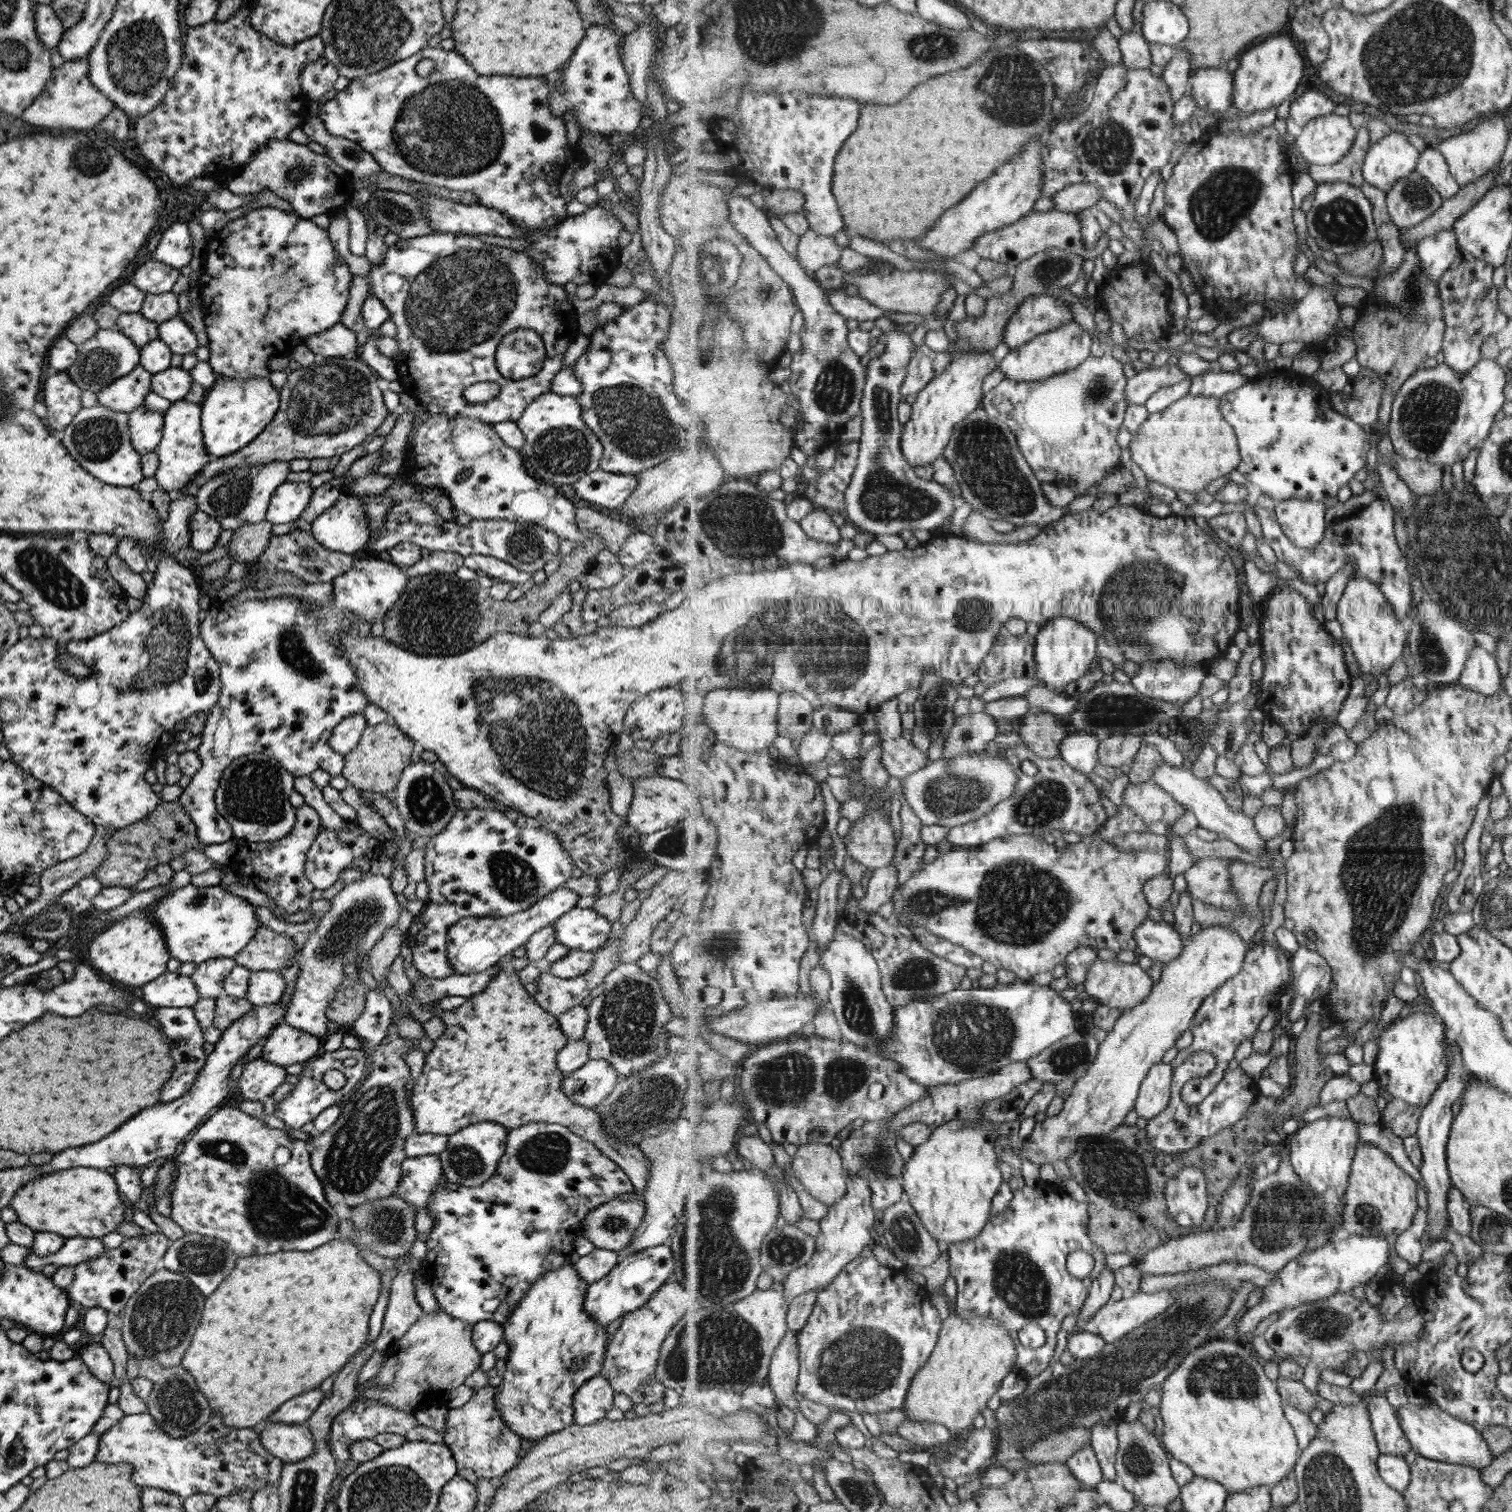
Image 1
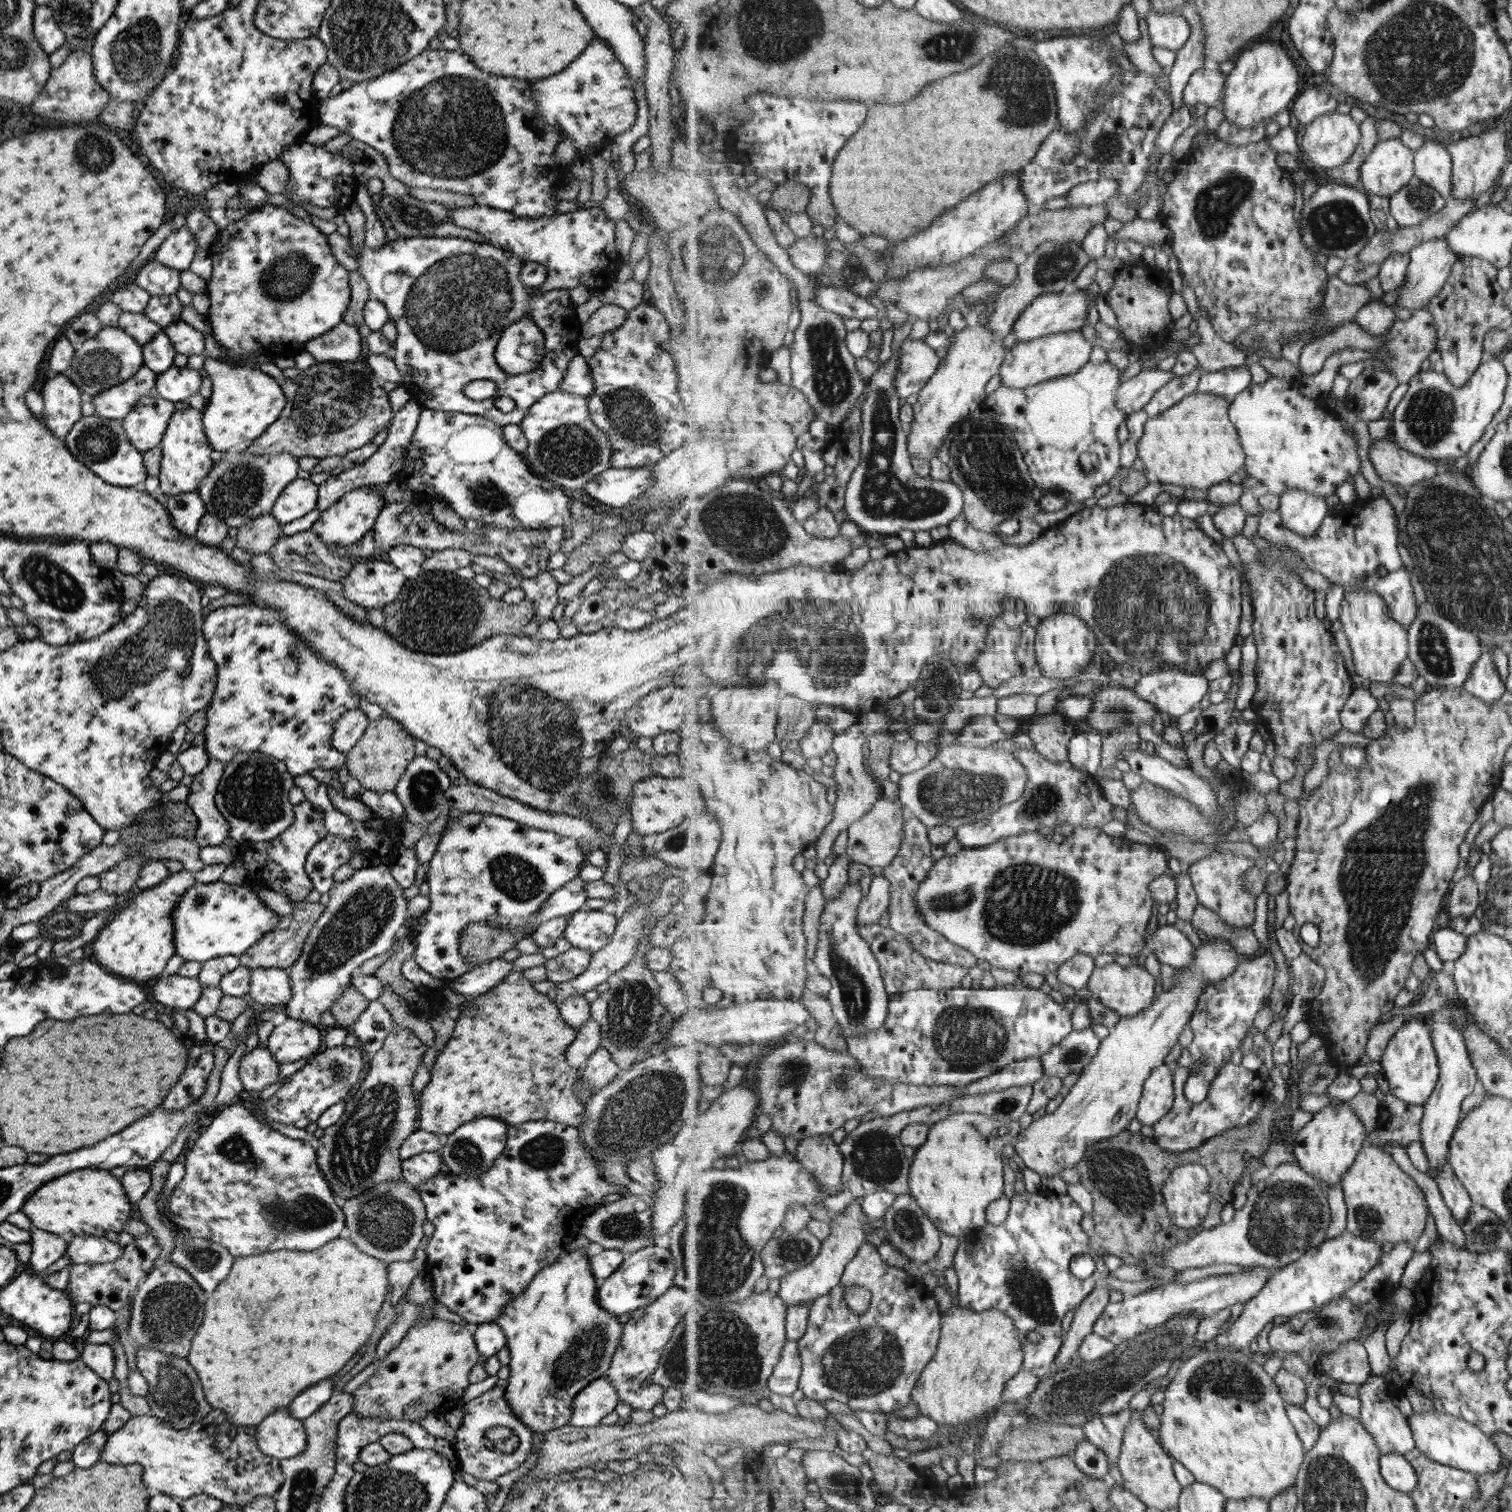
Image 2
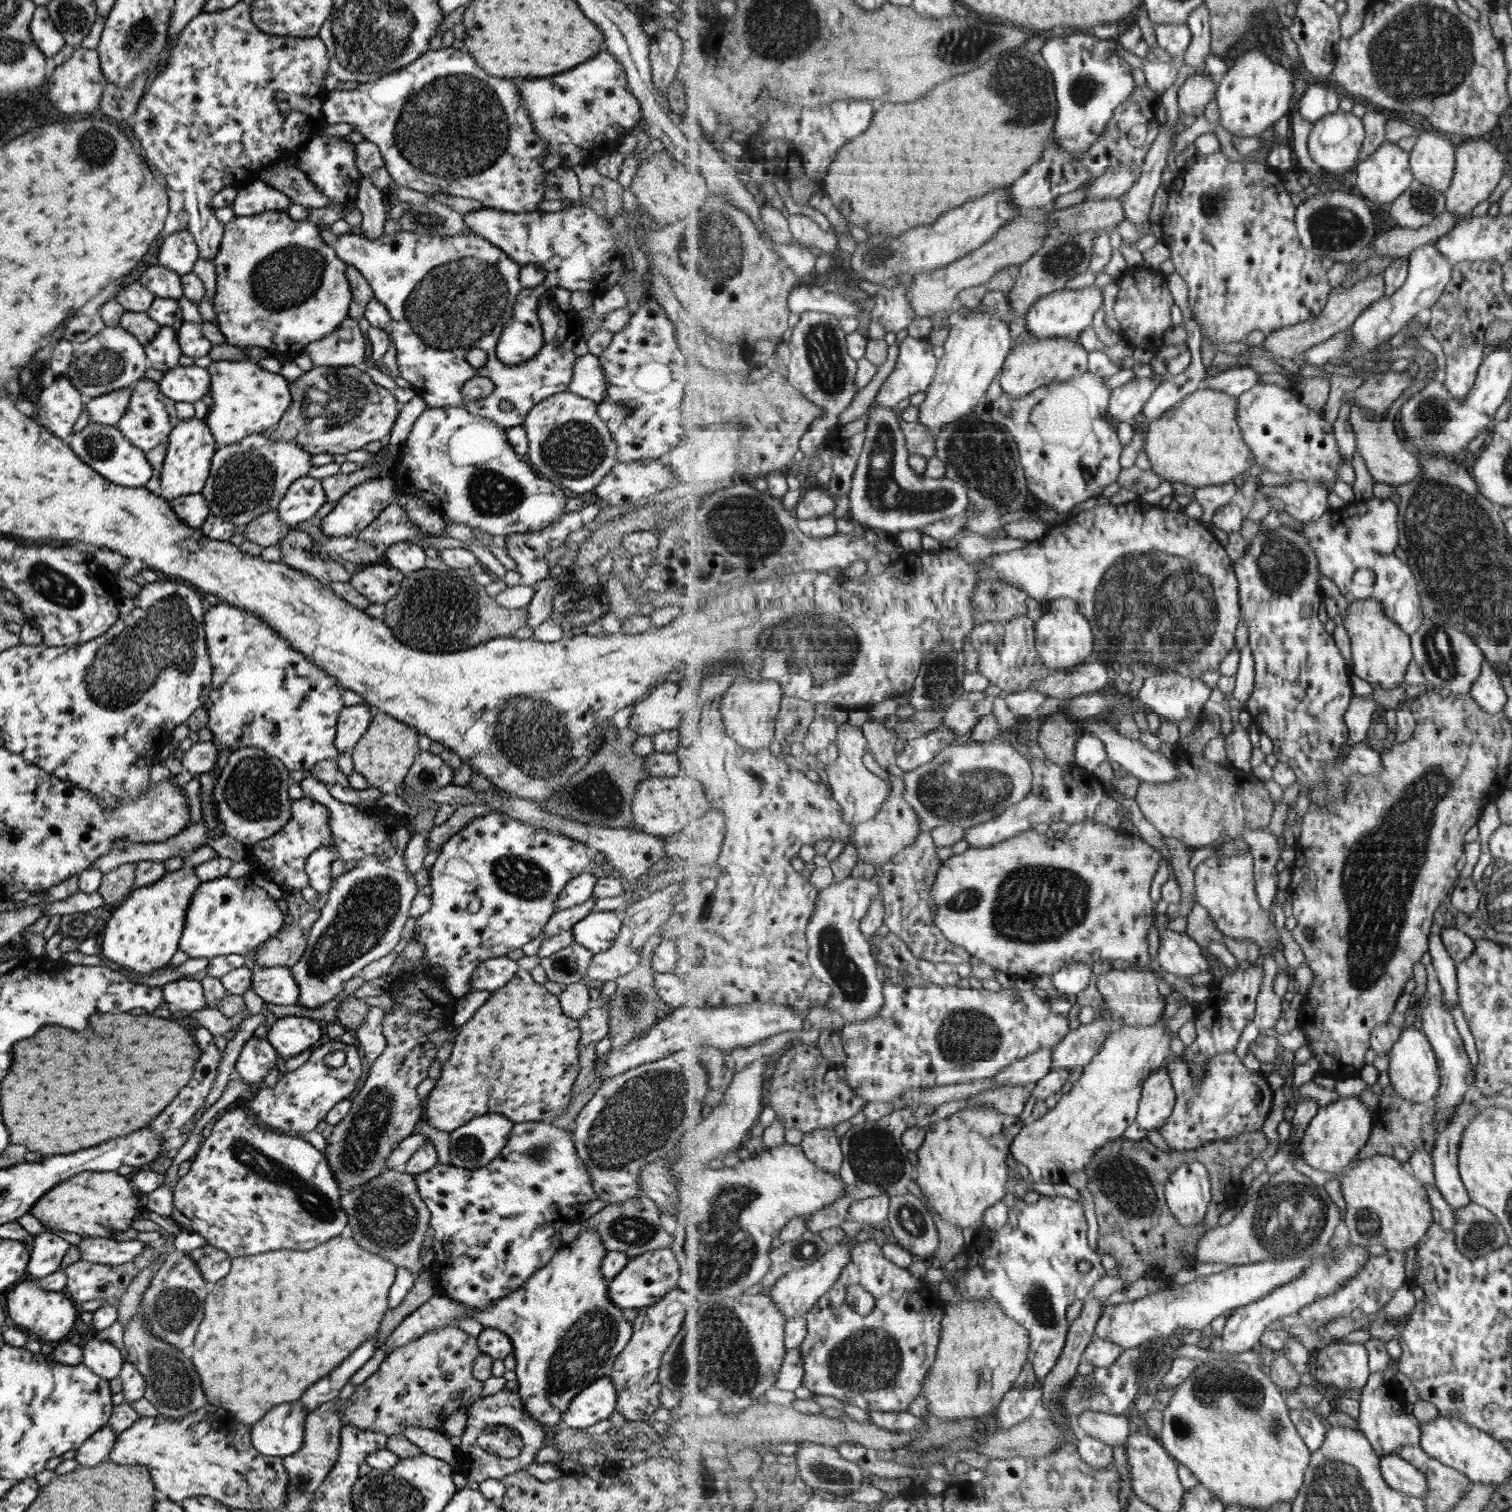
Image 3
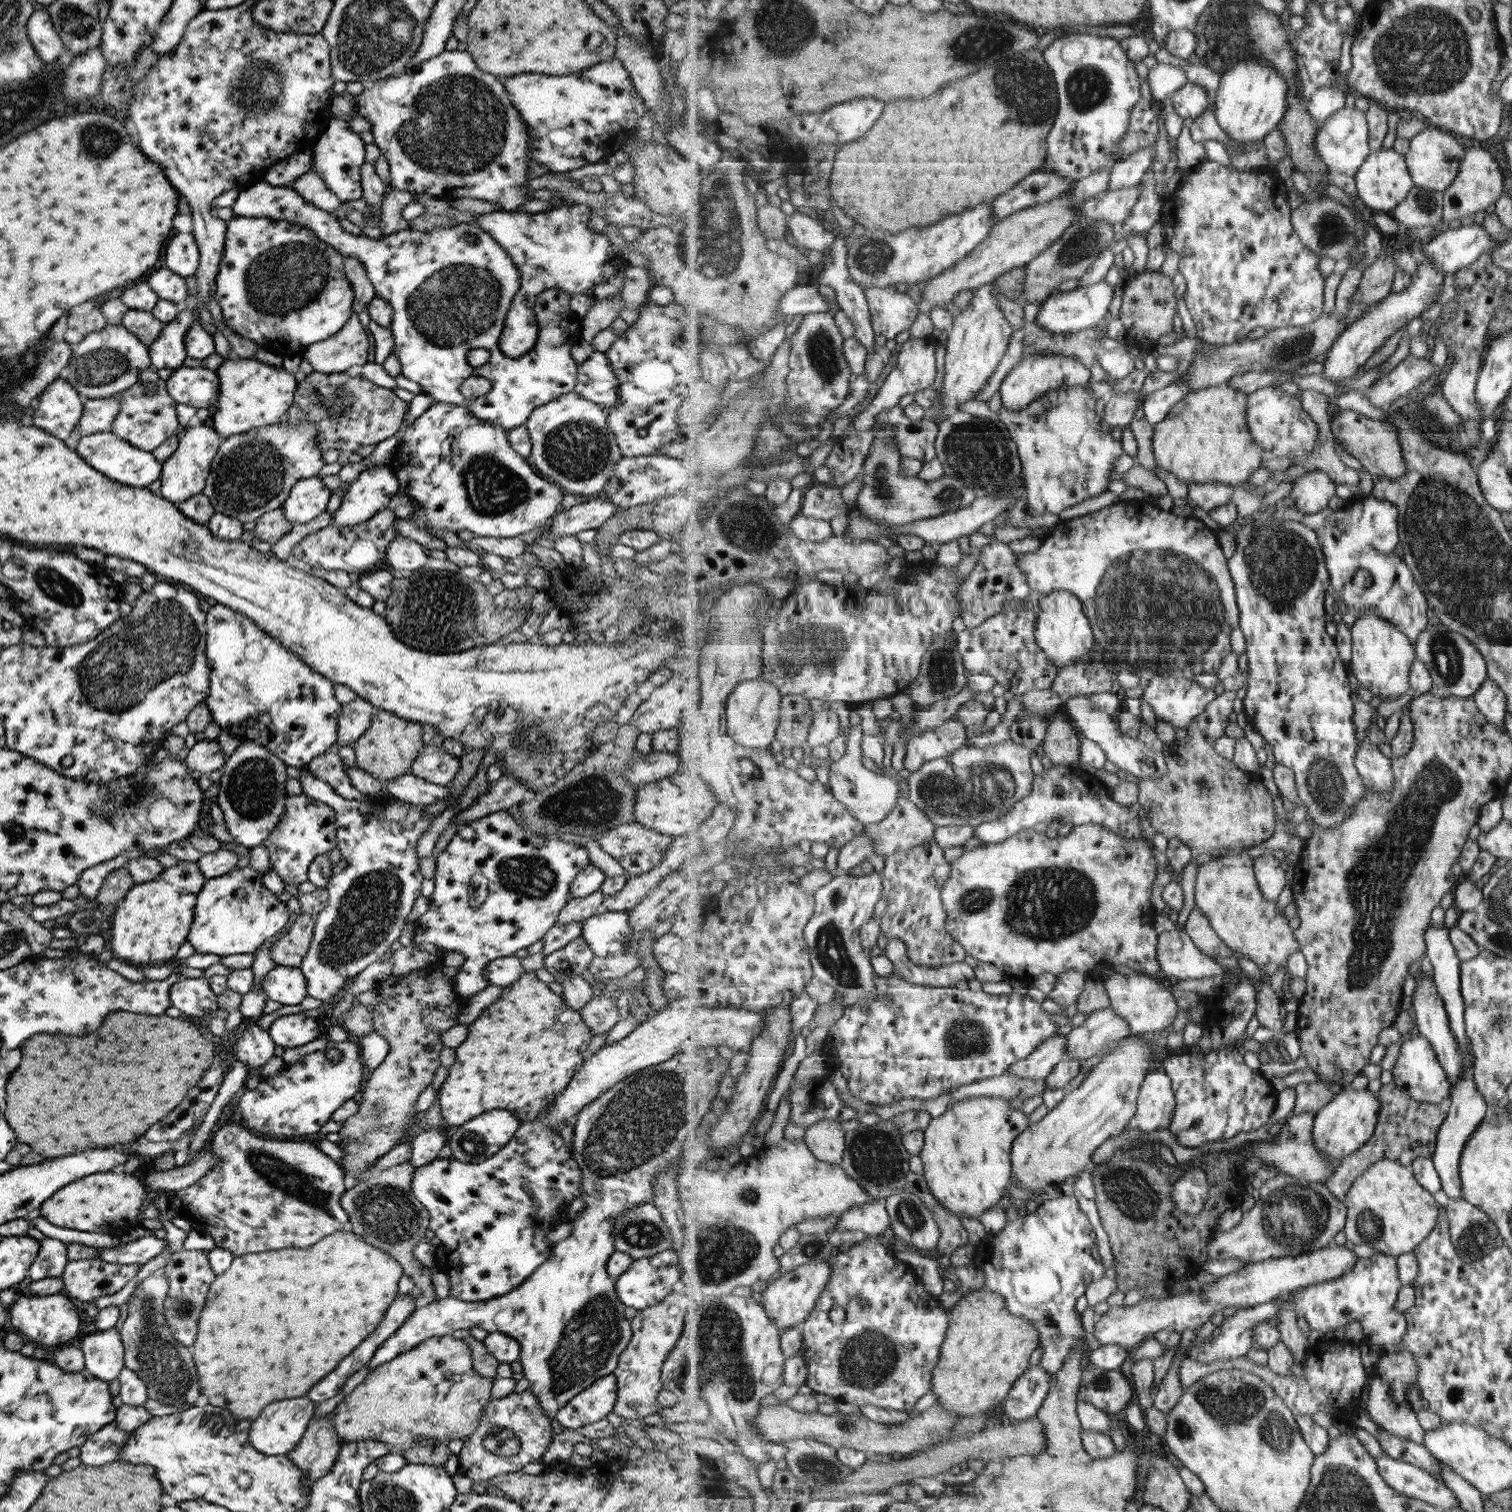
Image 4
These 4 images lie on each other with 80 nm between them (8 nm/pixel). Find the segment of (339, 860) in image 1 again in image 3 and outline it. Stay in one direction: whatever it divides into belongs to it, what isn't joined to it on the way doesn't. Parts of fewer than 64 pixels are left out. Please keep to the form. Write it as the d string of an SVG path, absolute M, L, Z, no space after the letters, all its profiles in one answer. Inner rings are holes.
M333 845L320 846L316 848L309 856L307 856L304 871L308 876L308 885L315 890L315 892L327 892L332 881L329 873L329 866L333 860L340 858L335 851Z

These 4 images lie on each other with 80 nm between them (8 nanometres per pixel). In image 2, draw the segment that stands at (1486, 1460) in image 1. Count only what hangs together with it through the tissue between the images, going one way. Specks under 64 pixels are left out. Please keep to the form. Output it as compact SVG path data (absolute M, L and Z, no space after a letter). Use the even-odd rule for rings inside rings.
M1435 1407L1431 1412L1413 1413L1408 1418L1417 1449L1430 1457L1430 1460L1439 1462L1439 1465L1462 1469L1477 1478L1483 1474L1495 1474L1505 1466L1505 1458L1501 1456L1501 1450L1493 1444L1491 1436L1483 1433L1483 1430L1473 1423L1446 1414L1439 1407Z

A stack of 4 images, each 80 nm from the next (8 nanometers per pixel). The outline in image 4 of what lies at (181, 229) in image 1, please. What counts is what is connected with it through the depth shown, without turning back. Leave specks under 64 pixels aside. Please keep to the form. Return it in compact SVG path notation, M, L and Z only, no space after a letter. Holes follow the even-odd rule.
M174 232L164 244L162 256L163 266L183 278L193 275L198 267L198 246L190 232Z

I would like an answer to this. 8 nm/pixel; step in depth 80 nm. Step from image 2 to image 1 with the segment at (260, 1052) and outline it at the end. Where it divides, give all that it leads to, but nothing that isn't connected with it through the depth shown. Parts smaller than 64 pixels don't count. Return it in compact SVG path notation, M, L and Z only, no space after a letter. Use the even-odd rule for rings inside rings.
M258 1056L242 1067L238 1078L239 1094L245 1100L262 1101L265 1096L275 1092L287 1076L283 1067L279 1067Z

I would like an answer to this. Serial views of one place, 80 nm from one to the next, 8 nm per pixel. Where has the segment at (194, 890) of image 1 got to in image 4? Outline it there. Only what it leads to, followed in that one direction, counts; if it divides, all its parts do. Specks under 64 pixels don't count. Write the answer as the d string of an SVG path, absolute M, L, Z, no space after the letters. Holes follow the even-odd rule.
M246 866L241 869L234 867L221 876L205 879L196 894L193 922L185 938L195 953L219 957L253 953L261 943L277 935L285 926L290 916L285 910L285 904L263 885L261 875Z

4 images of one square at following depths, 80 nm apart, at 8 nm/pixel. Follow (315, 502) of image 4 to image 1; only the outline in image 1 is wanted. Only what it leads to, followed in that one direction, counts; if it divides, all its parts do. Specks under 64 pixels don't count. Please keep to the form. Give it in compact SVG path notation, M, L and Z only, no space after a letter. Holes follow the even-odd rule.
M283 482L271 494L264 520L271 525L291 523L307 508L313 490L303 482Z

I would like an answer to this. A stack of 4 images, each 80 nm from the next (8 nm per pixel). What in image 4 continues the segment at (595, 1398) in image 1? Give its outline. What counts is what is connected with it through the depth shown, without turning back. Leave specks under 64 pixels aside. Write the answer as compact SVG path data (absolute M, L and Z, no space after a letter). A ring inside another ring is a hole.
M613 1373L593 1381L585 1390L573 1396L555 1411L553 1418L565 1429L579 1429L605 1419L613 1411L616 1400L616 1380Z

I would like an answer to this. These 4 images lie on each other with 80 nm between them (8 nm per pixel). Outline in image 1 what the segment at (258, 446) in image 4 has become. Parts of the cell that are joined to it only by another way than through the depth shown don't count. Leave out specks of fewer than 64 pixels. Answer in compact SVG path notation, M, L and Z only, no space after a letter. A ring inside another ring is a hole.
M271 461L271 463L253 464L247 468L238 467L227 470L211 478L200 486L195 496L195 505L201 513L219 523L223 530L235 530L242 525L263 521L269 506L271 494L279 484L286 482L289 462Z

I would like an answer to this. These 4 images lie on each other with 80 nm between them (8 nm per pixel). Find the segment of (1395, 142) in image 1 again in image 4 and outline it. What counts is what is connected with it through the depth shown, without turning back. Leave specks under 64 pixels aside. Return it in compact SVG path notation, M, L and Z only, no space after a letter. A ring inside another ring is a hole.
M1382 148L1371 153L1355 175L1355 183L1362 206L1368 211L1383 212L1392 216L1397 208L1415 186L1414 178L1410 173L1405 154L1399 154L1394 149Z

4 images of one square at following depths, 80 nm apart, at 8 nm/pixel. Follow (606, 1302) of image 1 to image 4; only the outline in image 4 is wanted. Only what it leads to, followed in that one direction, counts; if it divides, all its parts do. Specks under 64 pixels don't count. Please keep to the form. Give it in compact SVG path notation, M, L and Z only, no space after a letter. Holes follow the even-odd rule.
M669 1248L647 1258L632 1259L629 1268L614 1279L614 1291L623 1306L631 1306L638 1311L663 1300L673 1290L678 1278L678 1258L676 1252Z

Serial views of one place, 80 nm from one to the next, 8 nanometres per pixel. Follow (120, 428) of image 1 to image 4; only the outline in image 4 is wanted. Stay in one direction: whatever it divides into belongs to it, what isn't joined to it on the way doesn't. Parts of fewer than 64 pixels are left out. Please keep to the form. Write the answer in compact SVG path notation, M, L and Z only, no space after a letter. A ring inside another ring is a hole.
M111 431L96 432L79 437L75 453L83 459L88 466L101 473L103 477L111 479L119 485L127 485L127 487L146 488L155 480L159 480L161 476L161 466L159 462L153 459L151 453L133 448L133 446L119 440L118 436Z

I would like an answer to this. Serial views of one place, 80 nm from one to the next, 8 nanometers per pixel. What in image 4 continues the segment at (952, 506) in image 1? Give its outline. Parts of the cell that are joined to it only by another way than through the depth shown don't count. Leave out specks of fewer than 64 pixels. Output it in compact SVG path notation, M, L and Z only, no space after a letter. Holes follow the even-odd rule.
M887 425L871 434L870 450L865 468L863 468L863 487L855 501L855 507L861 515L883 525L907 525L921 519L931 519L949 512L956 512L971 507L977 495L975 489L969 488L960 479L943 476L935 484L925 482L919 477L903 476L901 454L897 450L896 430Z

